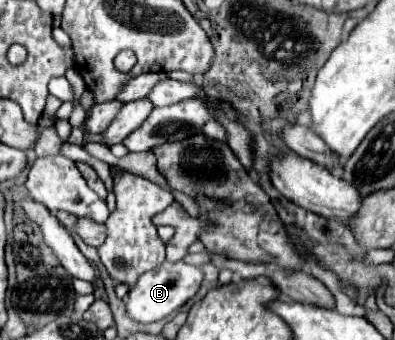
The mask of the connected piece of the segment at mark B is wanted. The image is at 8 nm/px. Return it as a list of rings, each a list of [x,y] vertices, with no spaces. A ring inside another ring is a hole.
[[[164,261],[158,269],[144,273],[138,283],[130,289],[128,299],[126,299],[126,309],[128,315],[138,321],[138,323],[154,323],[164,319],[166,315],[170,315],[172,311],[180,309],[188,299],[192,299],[196,295],[196,291],[200,289],[200,283],[204,279],[204,273],[200,267],[188,265],[184,261]]]

